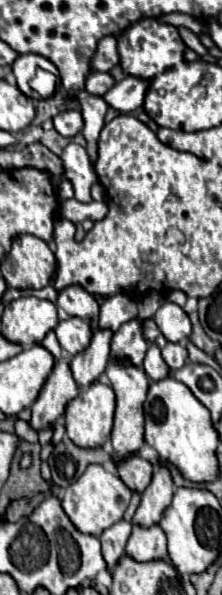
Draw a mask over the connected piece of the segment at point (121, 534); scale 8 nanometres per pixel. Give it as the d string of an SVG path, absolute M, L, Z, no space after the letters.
M120 519L118 523L114 523L112 527L104 529L100 535L102 541L102 555L108 563L108 571L114 569L114 565L118 563L118 559L124 555L124 547L126 547L126 539L130 537L132 525L124 519Z

